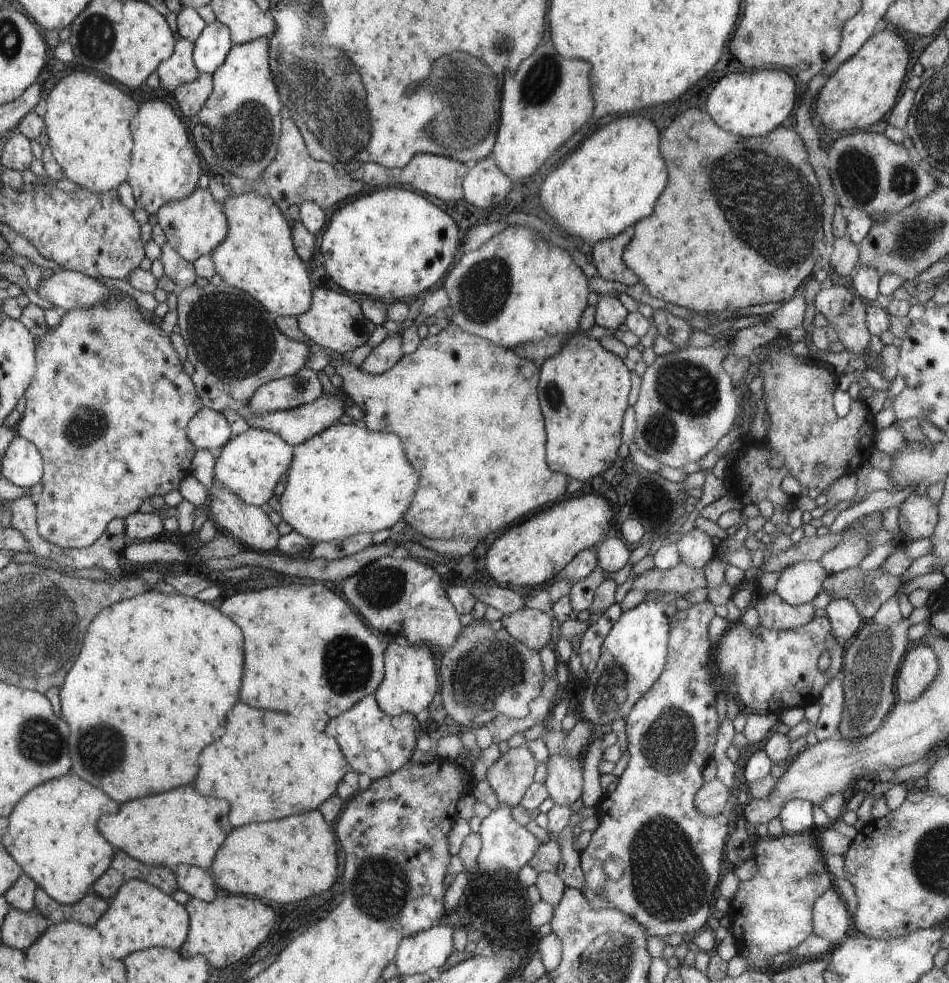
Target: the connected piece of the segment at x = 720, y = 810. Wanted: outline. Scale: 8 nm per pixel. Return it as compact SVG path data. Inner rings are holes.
M717 779L706 782L695 794L695 806L707 817L726 814L731 790Z

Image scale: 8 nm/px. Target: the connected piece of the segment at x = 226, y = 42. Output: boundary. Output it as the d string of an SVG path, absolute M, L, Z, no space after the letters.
M215 21L208 24L194 42L194 62L199 73L213 75L227 61L234 48L231 30L223 23Z

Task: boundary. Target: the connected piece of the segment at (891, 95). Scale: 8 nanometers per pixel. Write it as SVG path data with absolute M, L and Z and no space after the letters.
M887 27L872 35L844 64L841 64L824 83L817 94L815 112L824 126L836 132L868 130L872 124L880 122L897 103L902 82L908 74L907 38L898 31Z

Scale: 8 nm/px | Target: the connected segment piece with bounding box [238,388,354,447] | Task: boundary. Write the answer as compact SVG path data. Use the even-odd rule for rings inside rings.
M343 388L342 391L343 393L326 393L315 402L304 404L299 408L278 410L277 412L262 412L262 414L252 412L252 410L250 410L251 404L246 402L246 406L244 406L242 410L238 410L238 413L246 420L250 429L257 428L258 430L274 432L274 434L280 435L280 438L283 438L284 442L288 442L290 446L294 447L302 444L302 442L307 442L312 436L316 436L316 434L330 429L332 425L339 422L340 416L346 412L346 408L354 403L353 400L345 394Z

